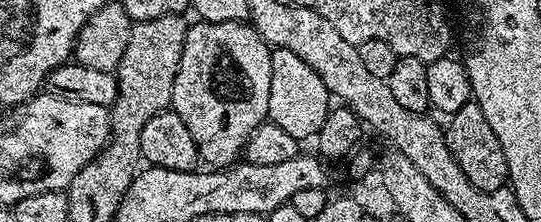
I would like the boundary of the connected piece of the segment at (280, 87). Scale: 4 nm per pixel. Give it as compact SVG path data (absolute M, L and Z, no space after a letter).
M278 47L272 51L270 61L270 101L268 119L278 129L286 129L290 137L301 141L311 140L322 129L330 110L330 94L322 77L318 75L296 53L290 49Z

